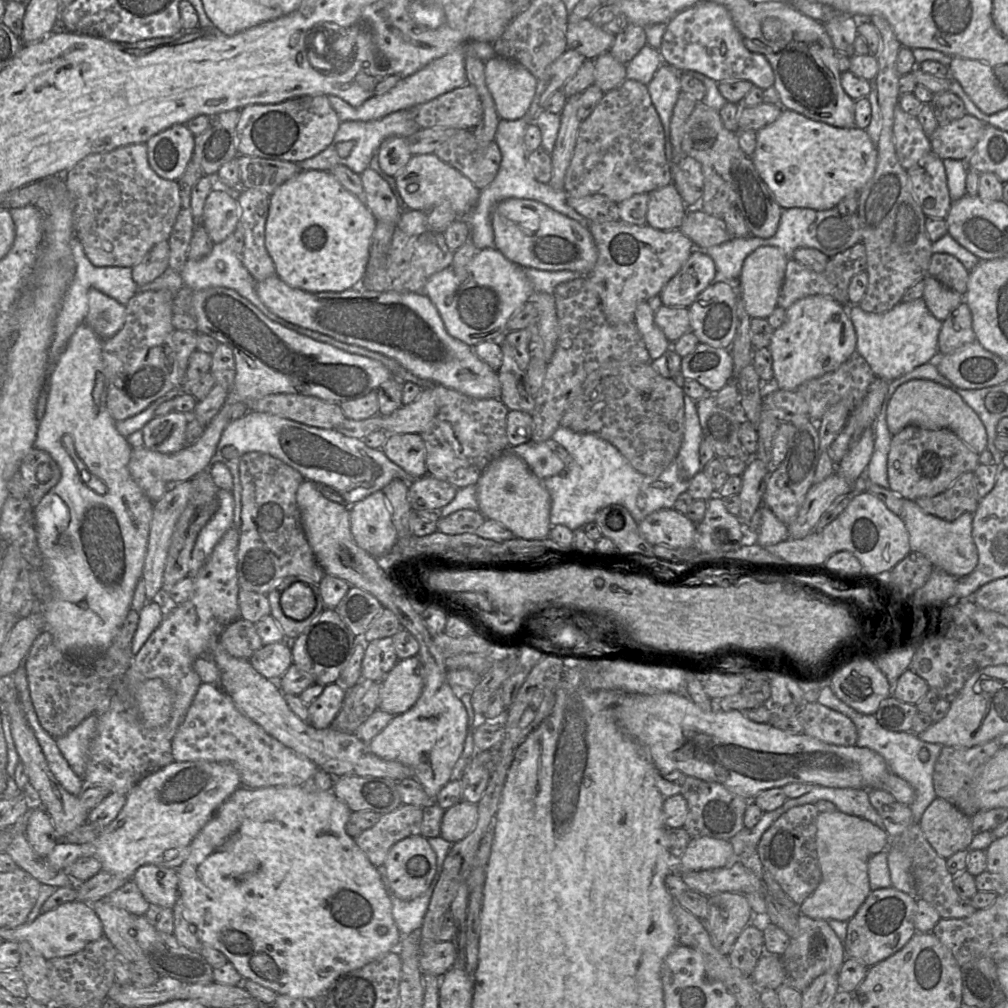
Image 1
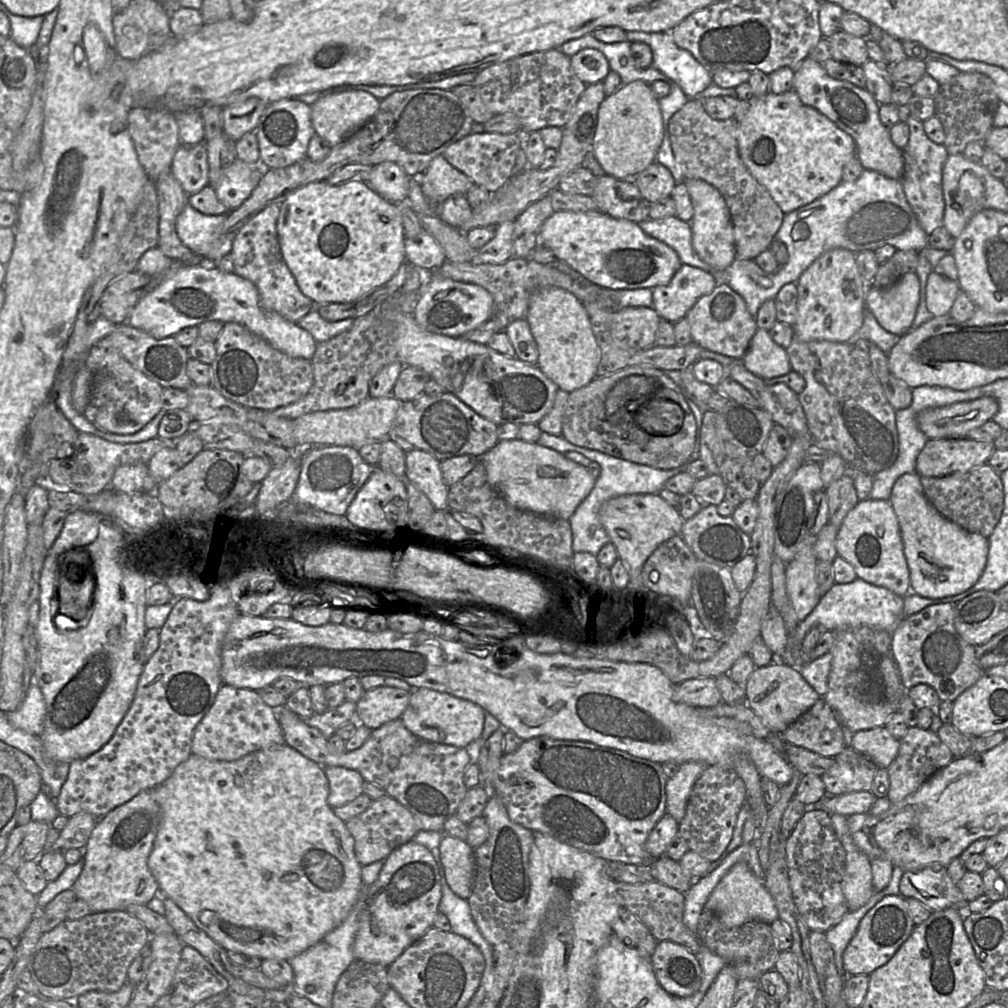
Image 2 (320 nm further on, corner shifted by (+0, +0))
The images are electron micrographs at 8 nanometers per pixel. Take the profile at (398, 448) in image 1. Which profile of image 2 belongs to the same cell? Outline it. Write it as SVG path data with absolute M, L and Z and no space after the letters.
M423 450L406 452L406 480L415 485L432 503L436 511L448 510L448 486L445 484L440 463Z

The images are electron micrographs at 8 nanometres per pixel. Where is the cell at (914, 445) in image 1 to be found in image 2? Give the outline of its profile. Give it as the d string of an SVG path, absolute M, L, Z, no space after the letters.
M929 439L917 456L915 472L927 477L965 473L987 463L994 449L992 441Z

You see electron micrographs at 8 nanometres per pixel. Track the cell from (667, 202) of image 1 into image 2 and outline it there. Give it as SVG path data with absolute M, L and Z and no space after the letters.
M656 161L639 172L633 181L647 203L671 196L676 185L669 169Z

